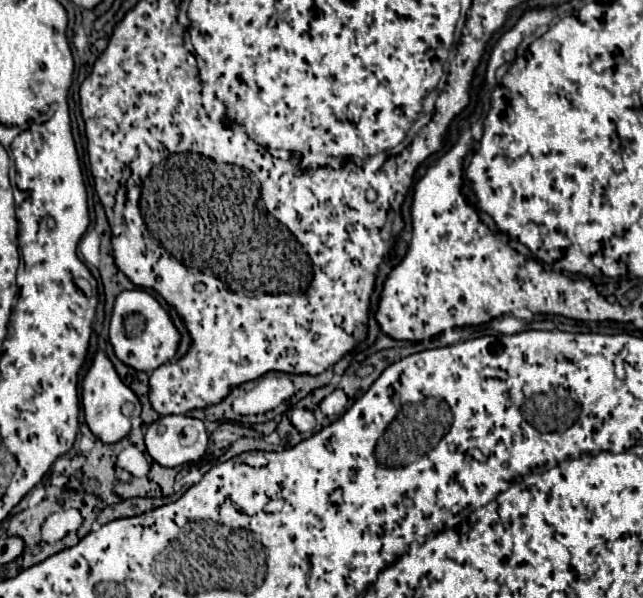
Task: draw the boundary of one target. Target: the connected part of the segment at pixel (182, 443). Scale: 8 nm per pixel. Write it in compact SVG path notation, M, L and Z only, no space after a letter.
M162 416L160 420L148 426L144 442L146 442L146 452L152 456L154 462L158 462L160 466L172 468L172 466L196 462L206 452L208 434L202 420L196 420L190 416Z

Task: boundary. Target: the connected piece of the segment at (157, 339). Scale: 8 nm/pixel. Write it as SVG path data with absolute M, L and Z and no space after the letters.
M126 290L116 298L110 318L110 344L120 362L134 370L152 372L176 354L178 340L180 334L174 328L168 312L152 294L146 290Z

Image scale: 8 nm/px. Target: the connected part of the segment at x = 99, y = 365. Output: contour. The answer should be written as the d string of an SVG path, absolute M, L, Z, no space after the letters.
M96 352L92 356L92 364L82 380L82 406L84 406L84 418L88 428L92 430L92 434L96 438L100 438L106 444L114 444L118 440L122 440L128 432L130 432L130 418L122 414L122 404L132 402L134 404L134 416L140 414L140 402L136 398L136 394L122 384L120 376L116 374L112 362L108 360L108 356L104 352Z

